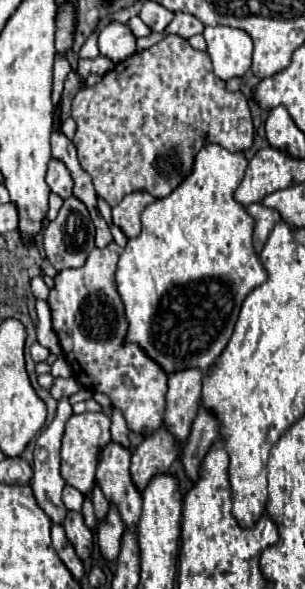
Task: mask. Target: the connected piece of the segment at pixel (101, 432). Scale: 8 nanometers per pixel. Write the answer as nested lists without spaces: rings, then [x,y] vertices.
[[[84,412],[84,414],[72,414],[68,418],[64,438],[62,438],[62,476],[70,486],[78,488],[84,494],[86,500],[82,506],[82,516],[90,530],[96,528],[96,516],[94,516],[94,508],[90,502],[90,490],[94,488],[94,472],[98,466],[96,456],[100,448],[104,448],[108,442],[110,442],[110,418],[106,414]]]

